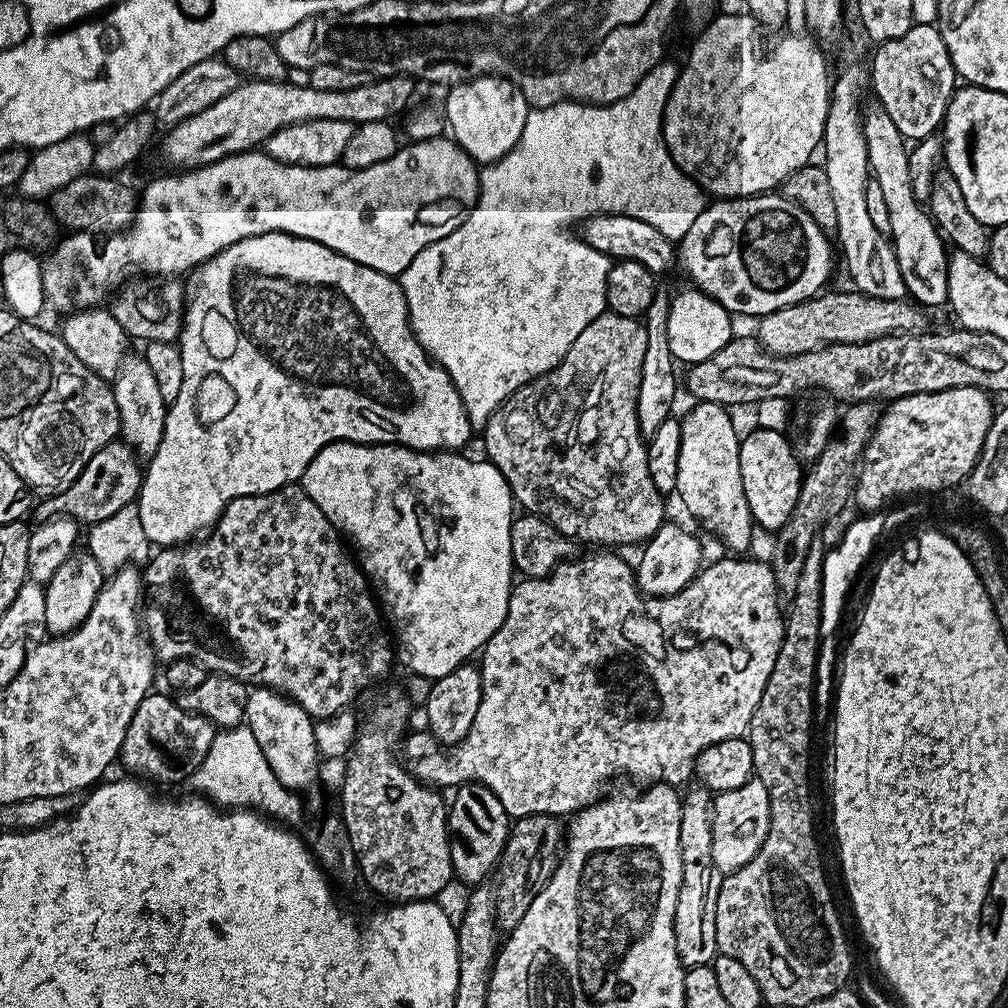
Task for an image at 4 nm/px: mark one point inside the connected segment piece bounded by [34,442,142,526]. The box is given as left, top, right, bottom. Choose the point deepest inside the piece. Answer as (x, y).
(111, 479)

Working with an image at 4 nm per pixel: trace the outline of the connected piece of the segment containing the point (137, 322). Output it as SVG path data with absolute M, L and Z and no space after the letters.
M148 278L133 279L111 297L110 311L133 341L179 341L186 303L186 288L180 283L181 281L176 278L164 278L159 282L153 282Z

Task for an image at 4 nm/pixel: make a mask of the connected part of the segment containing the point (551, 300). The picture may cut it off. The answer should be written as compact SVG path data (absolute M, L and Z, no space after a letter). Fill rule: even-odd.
M665 58L659 64L650 70L634 86L626 98L622 98L613 104L578 104L570 100L564 100L561 104L546 106L545 108L532 108L526 118L526 126L522 126L522 134L518 142L511 148L501 160L495 160L492 164L483 165L479 169L480 173L480 197L476 204L468 211L467 218L446 238L426 246L410 266L401 272L398 279L400 289L404 291L406 306L408 307L408 321L412 323L412 332L418 338L418 342L428 353L429 357L435 363L440 364L448 371L462 402L466 406L466 414L473 429L482 430L490 422L494 410L502 406L516 393L522 386L526 386L534 378L554 370L558 362L574 346L574 338L594 322L594 318L603 316L608 308L608 299L606 298L606 282L612 269L613 261L606 254L594 250L579 235L568 232L571 224L579 225L581 222L589 220L592 216L629 216L638 218L654 230L658 230L662 235L673 242L678 242L694 226L694 221L698 219L698 214L706 206L706 193L704 189L699 188L695 182L689 178L681 168L674 162L670 150L664 141L664 111L666 102L676 85L676 79L680 77L680 68L671 58Z

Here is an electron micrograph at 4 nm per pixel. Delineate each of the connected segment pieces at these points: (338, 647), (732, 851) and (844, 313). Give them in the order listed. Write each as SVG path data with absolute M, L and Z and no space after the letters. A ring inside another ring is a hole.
M287 484L277 492L234 498L225 506L224 513L217 518L203 539L157 551L147 561L146 567L142 572L146 585L146 599L142 604L142 628L147 635L148 643L152 645L157 661L193 660L200 663L209 673L229 676L249 686L273 688L275 692L282 692L294 702L298 702L298 706L302 706L302 710L306 710L314 718L338 715L352 706L356 696L362 695L367 688L374 687L392 668L394 644L382 623L382 612L369 581L359 563L350 555L341 533L336 531L326 514L318 510L318 506L307 496L304 489L296 484Z
M758 778L747 780L738 790L719 793L712 802L712 833L714 834L714 866L721 874L737 872L766 842L770 830L770 798L766 786Z
M857 290L849 291L825 291L810 300L791 304L782 310L774 310L769 316L760 317L758 339L761 346L775 356L794 356L830 344L860 344L896 333L916 334L924 328L925 313L907 299L880 300L878 297L865 296Z

